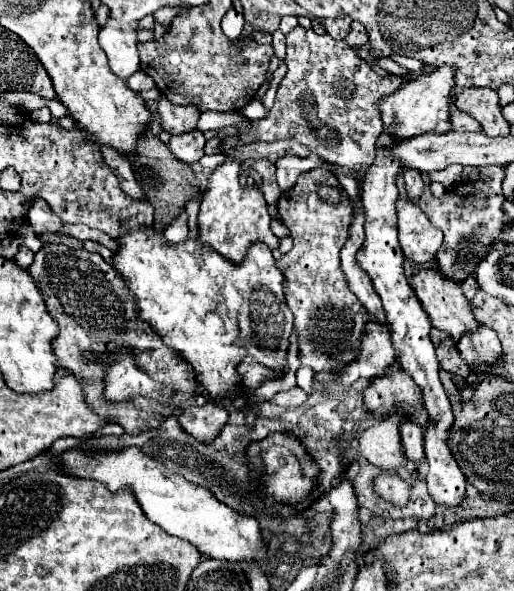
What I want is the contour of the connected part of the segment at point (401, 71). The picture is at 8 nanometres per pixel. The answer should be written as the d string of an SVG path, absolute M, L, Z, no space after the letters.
M376 59L376 63L378 63L384 71L388 71L388 73L392 73L392 75L398 75L398 77L402 77L404 81L410 81L408 69L400 67L396 61L392 61L392 59Z

